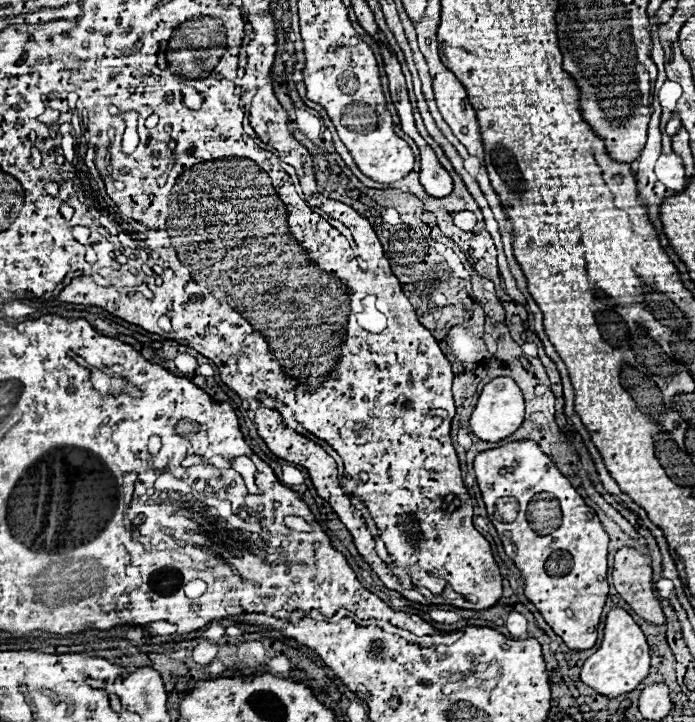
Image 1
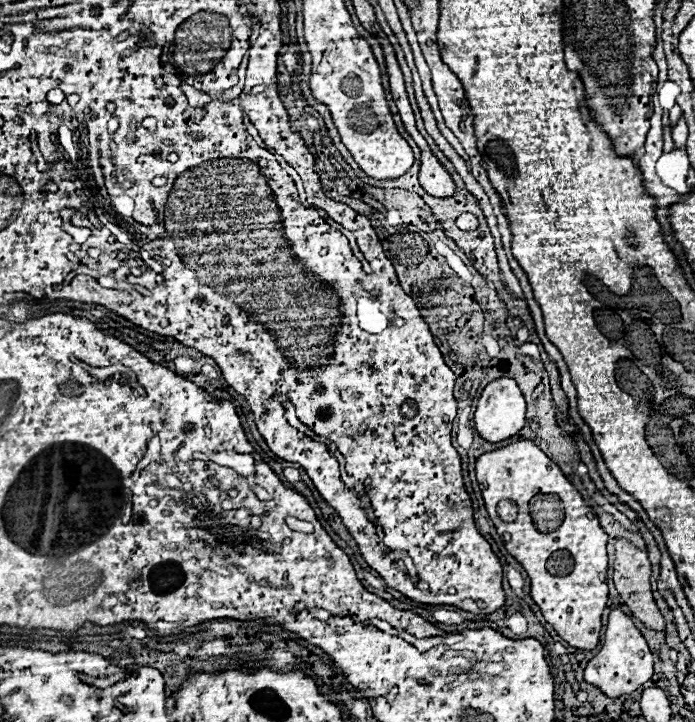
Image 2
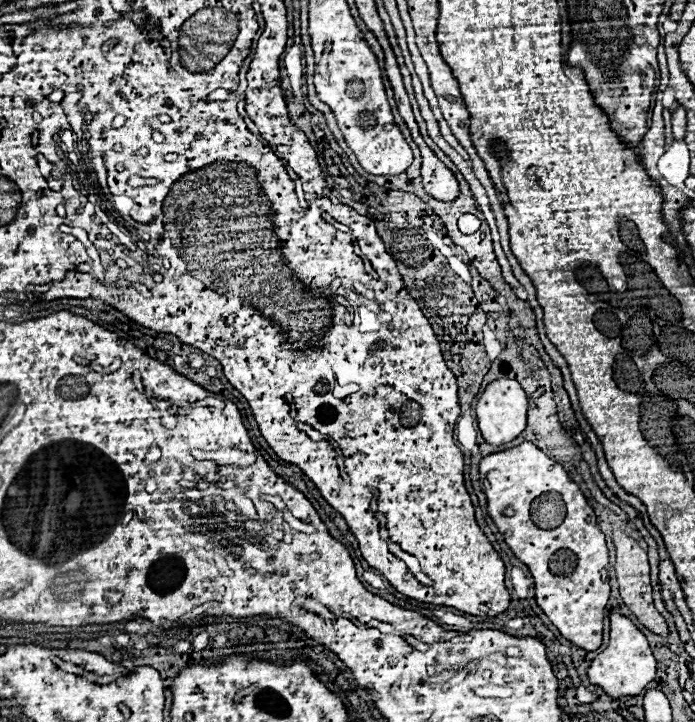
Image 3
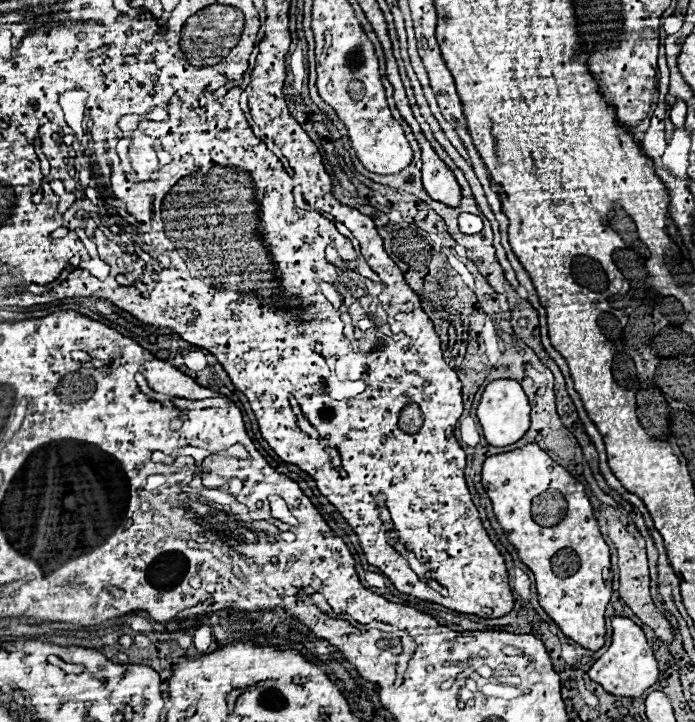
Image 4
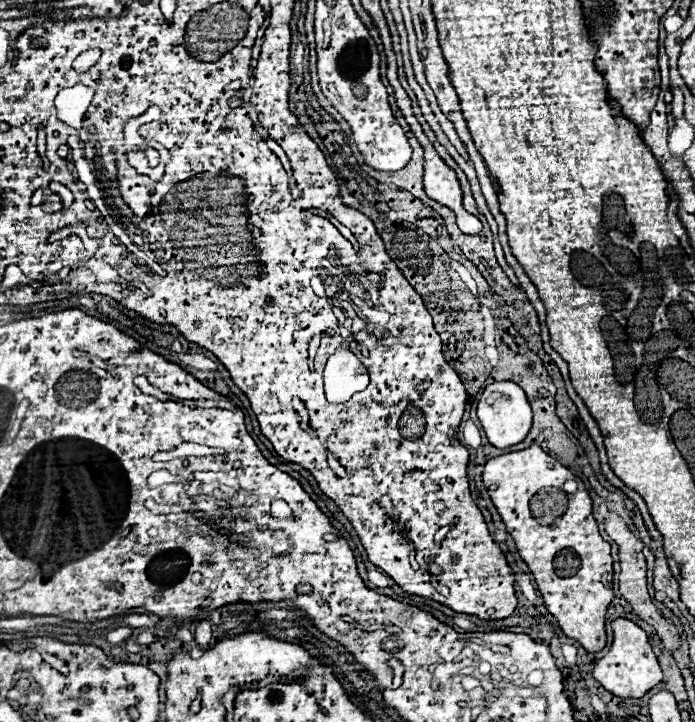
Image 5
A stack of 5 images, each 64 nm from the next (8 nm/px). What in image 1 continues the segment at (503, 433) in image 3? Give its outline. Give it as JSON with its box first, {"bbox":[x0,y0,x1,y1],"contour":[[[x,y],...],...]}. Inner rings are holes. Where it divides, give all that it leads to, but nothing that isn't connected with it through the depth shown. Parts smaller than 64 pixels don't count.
{"bbox":[468,376,524,442],"contour":[[[498,376],[492,382],[488,382],[482,388],[482,394],[478,396],[478,404],[468,420],[468,428],[474,436],[478,436],[484,442],[500,442],[512,432],[520,428],[524,420],[524,396],[522,390],[516,386],[516,382],[508,376]]]}

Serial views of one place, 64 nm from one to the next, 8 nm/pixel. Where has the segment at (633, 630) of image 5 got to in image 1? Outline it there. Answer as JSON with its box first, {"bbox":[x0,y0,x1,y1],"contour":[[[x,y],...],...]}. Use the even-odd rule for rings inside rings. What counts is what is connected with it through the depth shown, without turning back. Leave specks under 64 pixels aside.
{"bbox":[580,608,650,698],"contour":[[[614,608],[606,616],[606,626],[604,626],[604,638],[600,648],[582,664],[580,670],[580,680],[594,688],[598,694],[606,698],[616,698],[620,694],[632,692],[648,674],[650,670],[650,652],[646,644],[646,636],[642,628],[632,620],[632,616],[622,610]]]}

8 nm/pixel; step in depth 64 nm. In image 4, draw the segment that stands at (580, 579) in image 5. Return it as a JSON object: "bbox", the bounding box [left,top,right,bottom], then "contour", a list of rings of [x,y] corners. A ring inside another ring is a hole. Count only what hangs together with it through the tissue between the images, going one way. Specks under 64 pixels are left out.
{"bbox":[482,444,612,652],"contour":[[[526,444],[512,452],[488,456],[482,464],[482,484],[492,502],[496,520],[506,532],[508,542],[516,548],[520,560],[534,572],[540,606],[568,638],[578,642],[582,648],[596,652],[604,646],[604,610],[612,594],[612,588],[602,576],[602,570],[610,566],[610,548],[598,530],[598,522],[592,514],[590,500],[584,494],[584,486],[576,482],[574,492],[566,490],[572,482],[576,480],[566,472],[566,468],[558,466],[536,444]],[[532,498],[536,500],[532,502]],[[532,516],[540,526],[532,520]],[[562,548],[572,548],[580,556],[578,572],[568,578],[558,578],[550,568],[550,558]]]}

